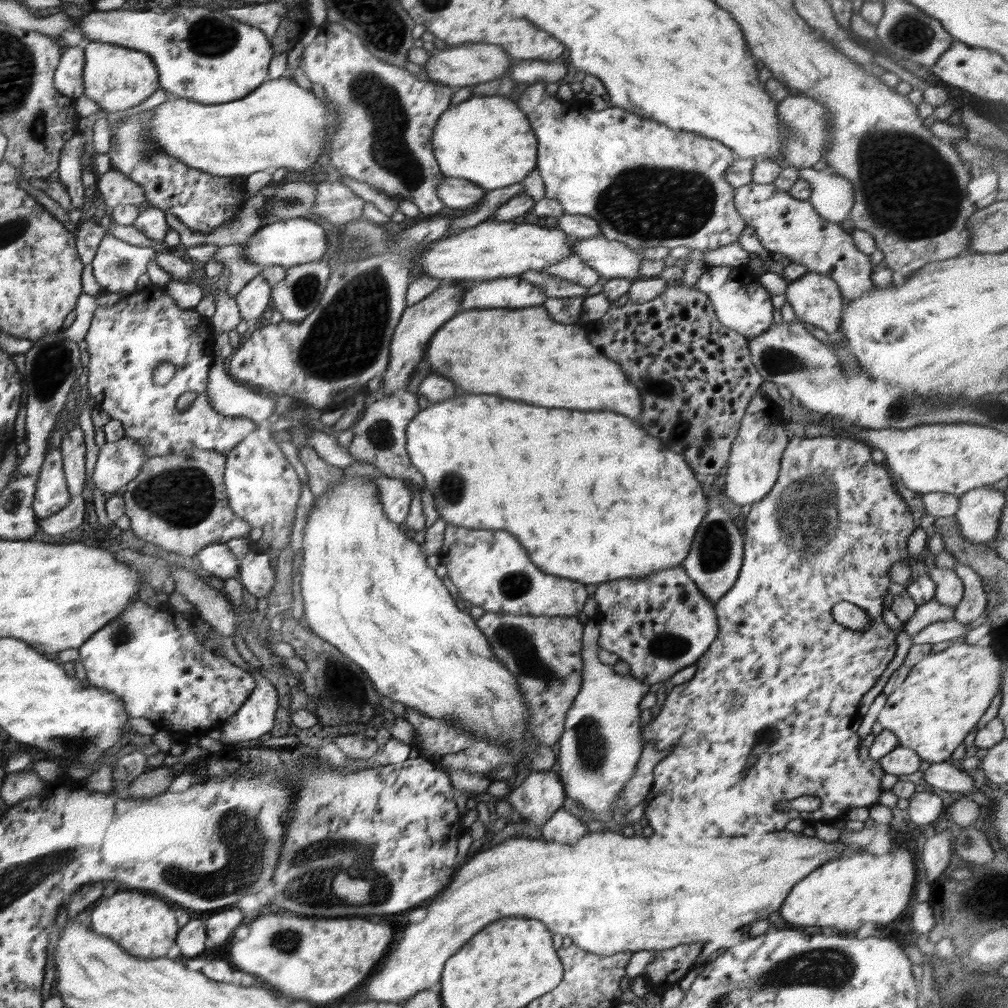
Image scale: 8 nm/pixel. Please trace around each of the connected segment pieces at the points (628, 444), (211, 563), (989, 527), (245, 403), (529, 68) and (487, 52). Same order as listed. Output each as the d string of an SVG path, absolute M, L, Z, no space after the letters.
M458 396L446 402L429 404L421 410L406 429L406 448L414 468L425 478L424 488L430 490L439 518L456 526L480 530L506 530L514 534L530 554L530 560L548 574L580 580L584 584L600 584L618 578L646 578L659 570L681 566L690 552L696 528L708 512L709 500L702 494L702 486L695 471L681 454L668 450L656 437L644 432L630 418L616 412L576 412L564 408L540 408L534 404L502 400L500 396Z
M213 542L196 555L202 566L202 573L207 576L215 575L222 579L239 576L239 559L228 549L226 543Z
M989 487L974 488L959 497L955 517L962 536L975 543L992 542L1005 507L1003 492Z
M216 357L207 376L207 393L210 406L222 416L242 416L260 425L274 412L275 401L249 390L230 378L224 369L224 361Z
M526 60L520 62L516 66L510 68L510 76L518 83L535 83L543 82L544 84L556 83L566 76L566 66L562 61L555 60L554 62Z
M462 44L456 48L446 48L446 50L438 50L438 52L431 52L431 54L430 60L425 62L426 66L422 66L422 77L430 82L455 89L462 86L478 85L480 82L484 83L492 78L498 78L510 66L508 54L502 48L496 48L492 44Z

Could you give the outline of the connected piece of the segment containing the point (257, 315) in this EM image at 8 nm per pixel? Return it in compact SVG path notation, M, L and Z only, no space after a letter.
M264 275L255 276L235 297L240 320L250 322L263 318L263 313L269 308L272 288L266 282Z

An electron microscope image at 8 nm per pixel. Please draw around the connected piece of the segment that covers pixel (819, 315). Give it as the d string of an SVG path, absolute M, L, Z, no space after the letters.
M808 271L789 282L786 301L794 308L797 320L835 336L842 322L842 307L846 301L843 301L832 277Z

